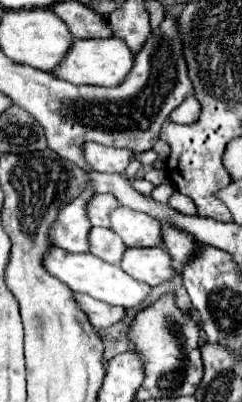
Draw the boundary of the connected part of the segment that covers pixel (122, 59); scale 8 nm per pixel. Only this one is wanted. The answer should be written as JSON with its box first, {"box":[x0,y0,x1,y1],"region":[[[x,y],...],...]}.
{"box":[55,38,133,86],"region":[[[119,38],[105,40],[75,40],[71,52],[65,56],[63,64],[55,68],[55,76],[71,82],[71,84],[93,84],[93,86],[117,86],[125,82],[129,72],[133,70],[133,52]]]}

